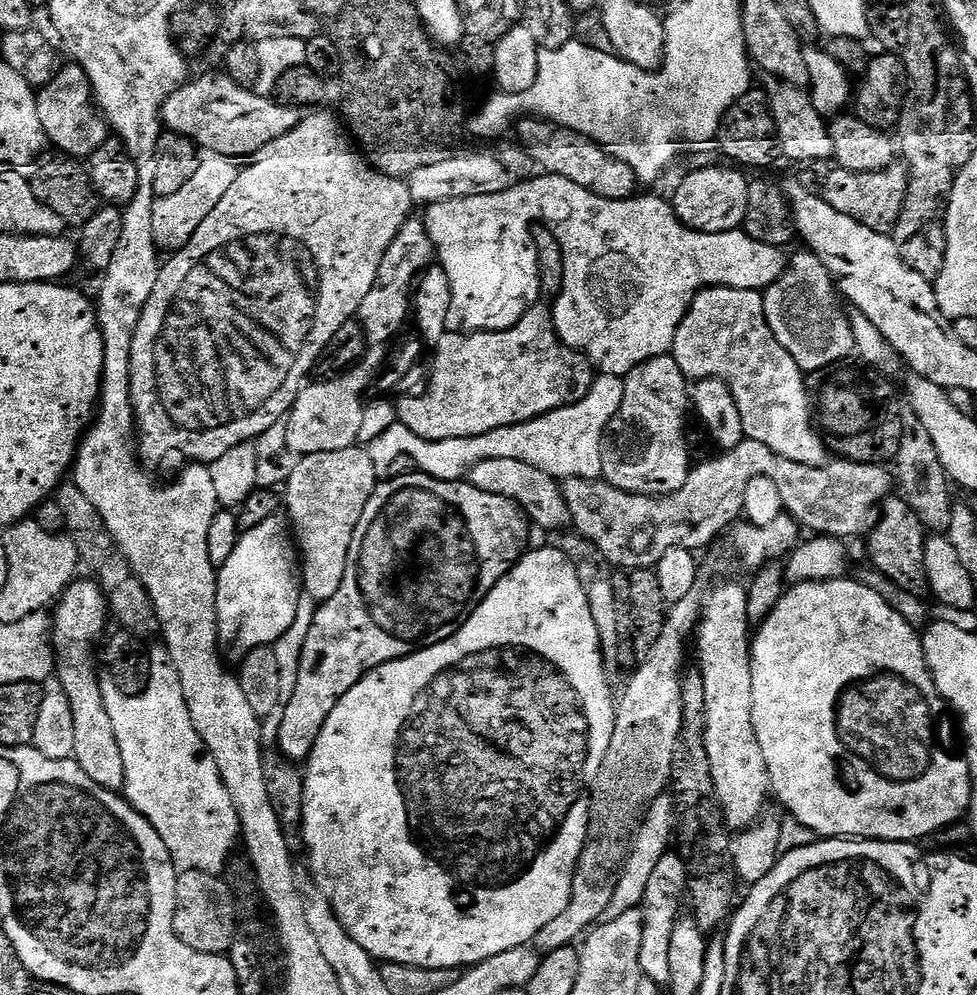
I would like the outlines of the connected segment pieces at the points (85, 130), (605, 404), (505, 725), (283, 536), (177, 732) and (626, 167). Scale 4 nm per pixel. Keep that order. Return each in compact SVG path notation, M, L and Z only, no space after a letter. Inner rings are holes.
M74 62L68 64L65 69L59 69L51 83L37 93L38 120L51 145L53 143L68 155L84 160L108 139L108 128L92 99L88 75L80 65Z
M600 374L593 379L588 397L579 404L569 404L566 408L547 412L537 420L527 420L525 424L499 428L484 436L467 436L461 440L424 440L414 434L414 430L397 422L382 434L379 442L369 443L366 451L372 457L376 475L380 478L384 478L399 460L413 460L425 476L433 476L436 480L464 480L476 465L508 458L526 462L526 466L534 466L561 481L570 478L598 480L604 474L606 433L620 413L623 398L623 379Z
M547 546L536 551L529 551L518 564L494 586L494 590L480 603L472 619L464 625L462 631L455 638L435 644L431 648L423 648L413 655L405 656L402 660L395 660L389 664L378 666L372 672L367 672L355 686L334 706L332 713L320 731L320 737L312 744L312 755L306 761L304 778L304 848L308 852L308 860L312 863L310 875L323 894L329 899L338 922L345 927L345 931L354 938L361 948L366 950L376 962L389 964L413 964L419 968L459 968L467 970L477 964L484 964L498 954L506 954L506 950L523 948L535 941L537 934L554 918L558 918L566 910L572 897L572 883L584 843L588 840L588 827L592 821L592 802L596 791L596 783L610 750L610 742L616 725L617 701L612 700L612 688L608 685L609 669L604 667L604 654L600 651L598 626L594 626L594 614L590 614L590 602L585 581L580 581L576 568L553 546ZM400 751L412 760L412 773L407 776L400 769Z
M279 515L272 516L269 520L262 522L255 528L249 528L237 539L236 550L231 558L225 563L218 572L216 581L216 600L217 600L217 623L220 629L220 636L223 641L232 643L232 652L239 658L247 657L256 651L257 648L275 645L277 642L283 641L284 635L296 625L296 615L300 613L302 607L302 568L298 563L298 548L294 543L293 537L290 535L290 524L287 519L281 518Z
M160 650L160 653L155 653L151 659L151 680L140 700L126 700L106 678L100 682L106 712L110 714L110 722L114 722L114 735L118 738L115 751L122 758L122 766L126 770L122 792L128 803L146 817L150 826L154 826L154 830L158 830L158 838L166 842L166 850L170 850L170 858L180 872L220 874L223 873L224 863L227 862L232 847L235 844L237 847L240 840L238 814L222 782L218 762L214 762L198 730L194 730L194 722L190 718L190 710L182 694L178 670L172 664L167 651Z
M526 118L515 125L516 136L528 156L536 164L541 164L548 174L570 178L578 186L590 190L607 200L627 200L637 191L638 181L627 159L611 156L609 149L589 137L576 133L570 128L554 124L543 118Z

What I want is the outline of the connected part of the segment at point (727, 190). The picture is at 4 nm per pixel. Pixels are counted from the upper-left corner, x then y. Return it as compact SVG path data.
M700 168L681 178L676 193L670 196L670 203L687 228L710 234L734 232L746 218L749 183L749 177L744 177L736 168Z

